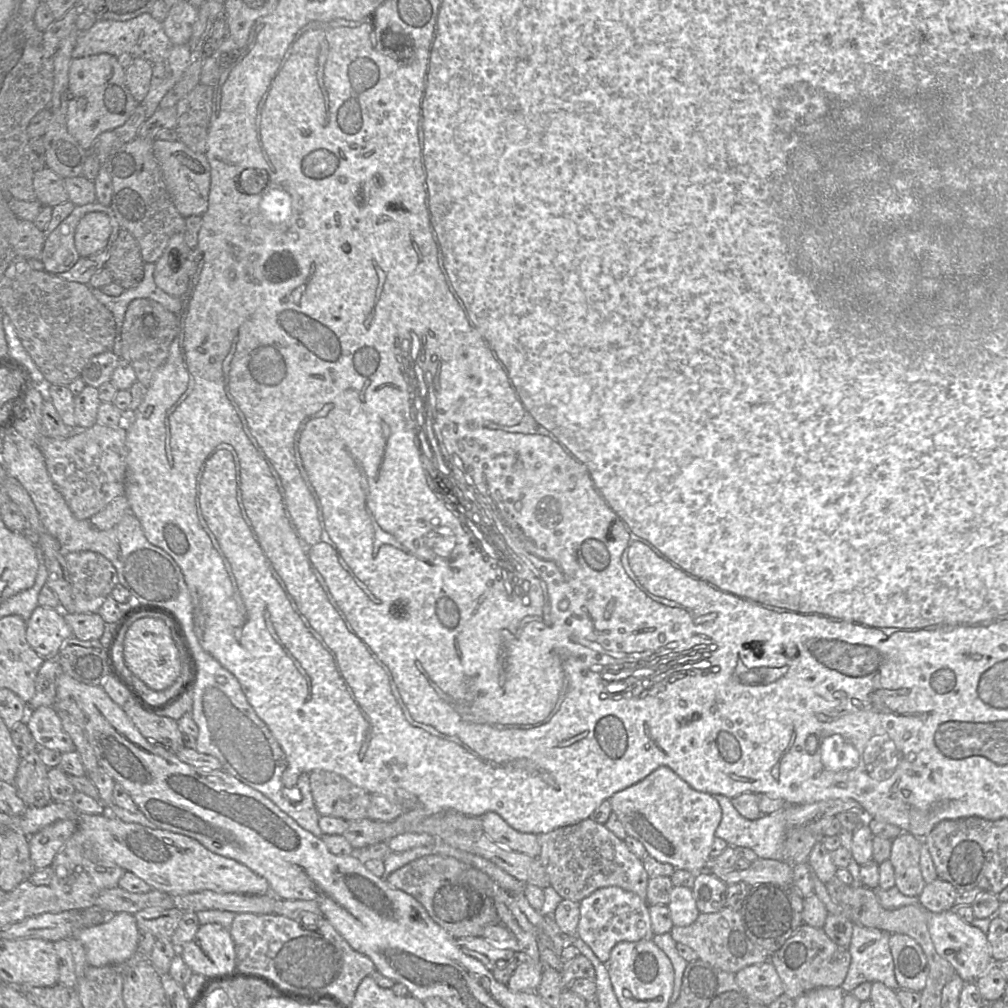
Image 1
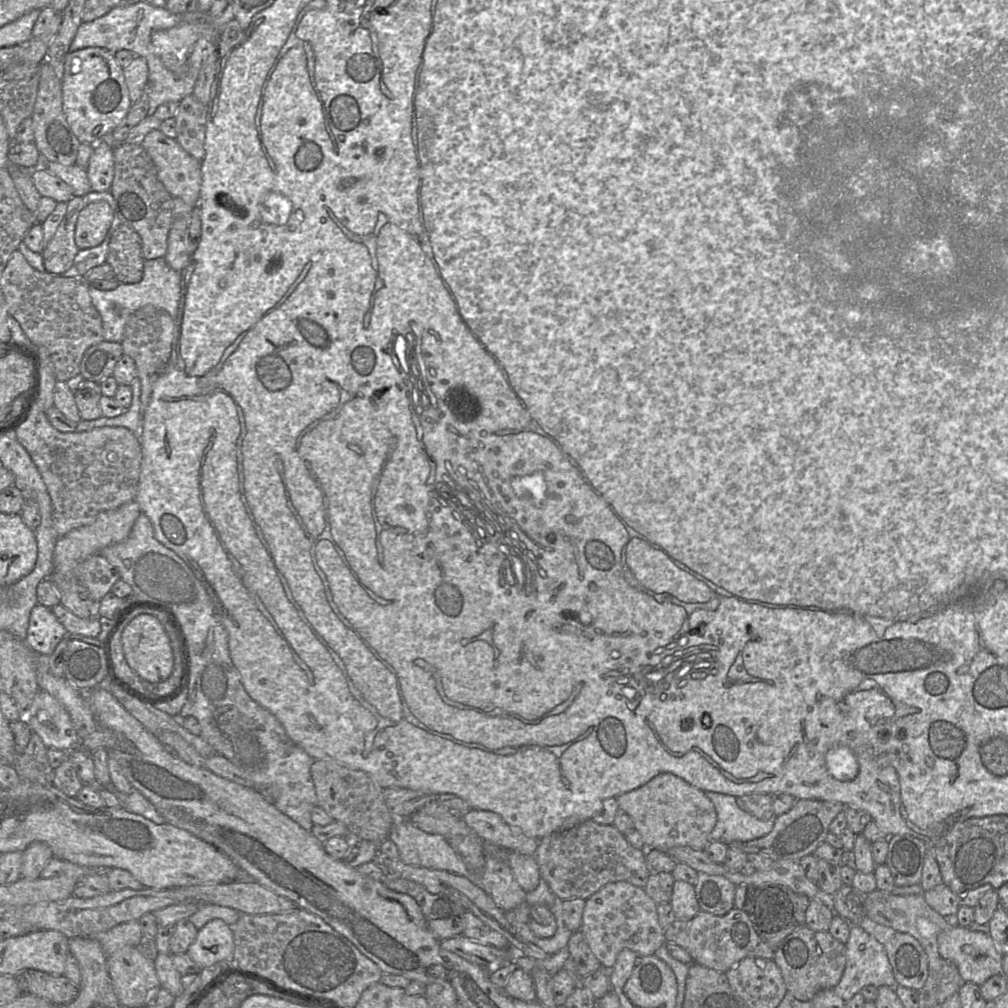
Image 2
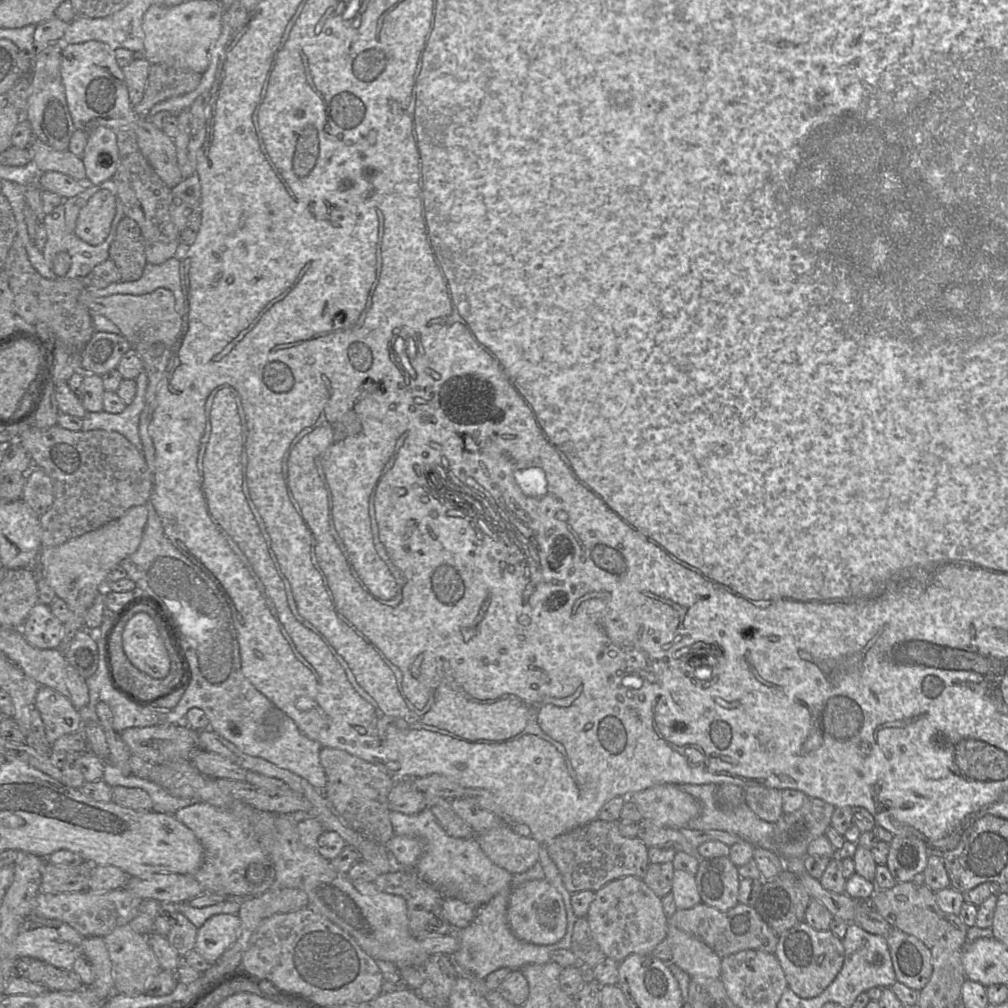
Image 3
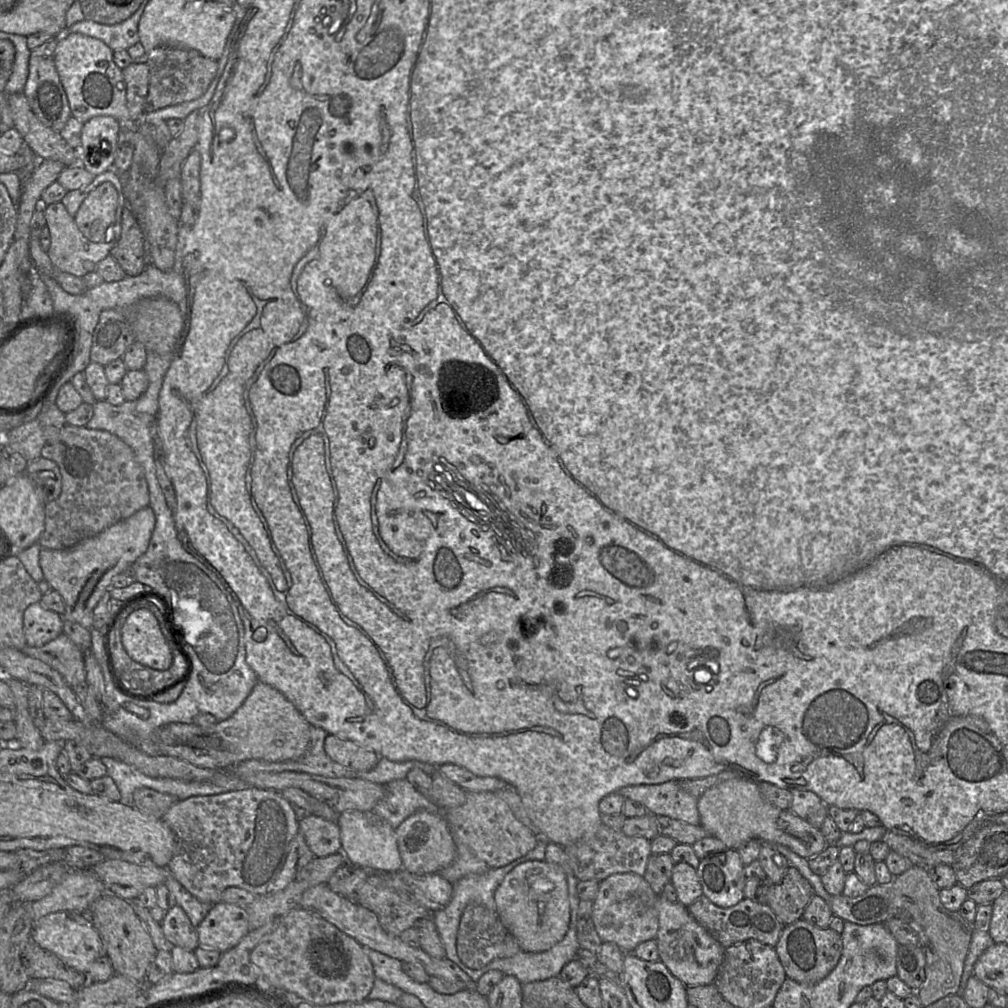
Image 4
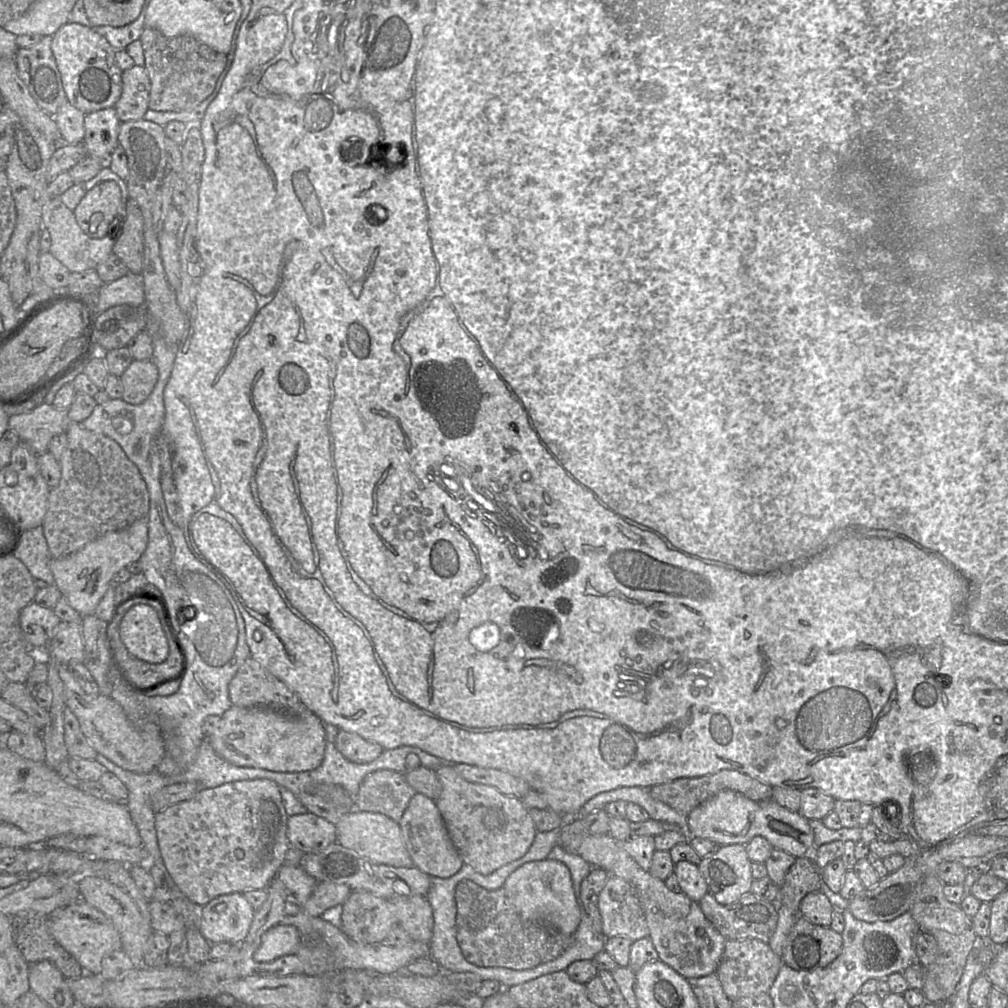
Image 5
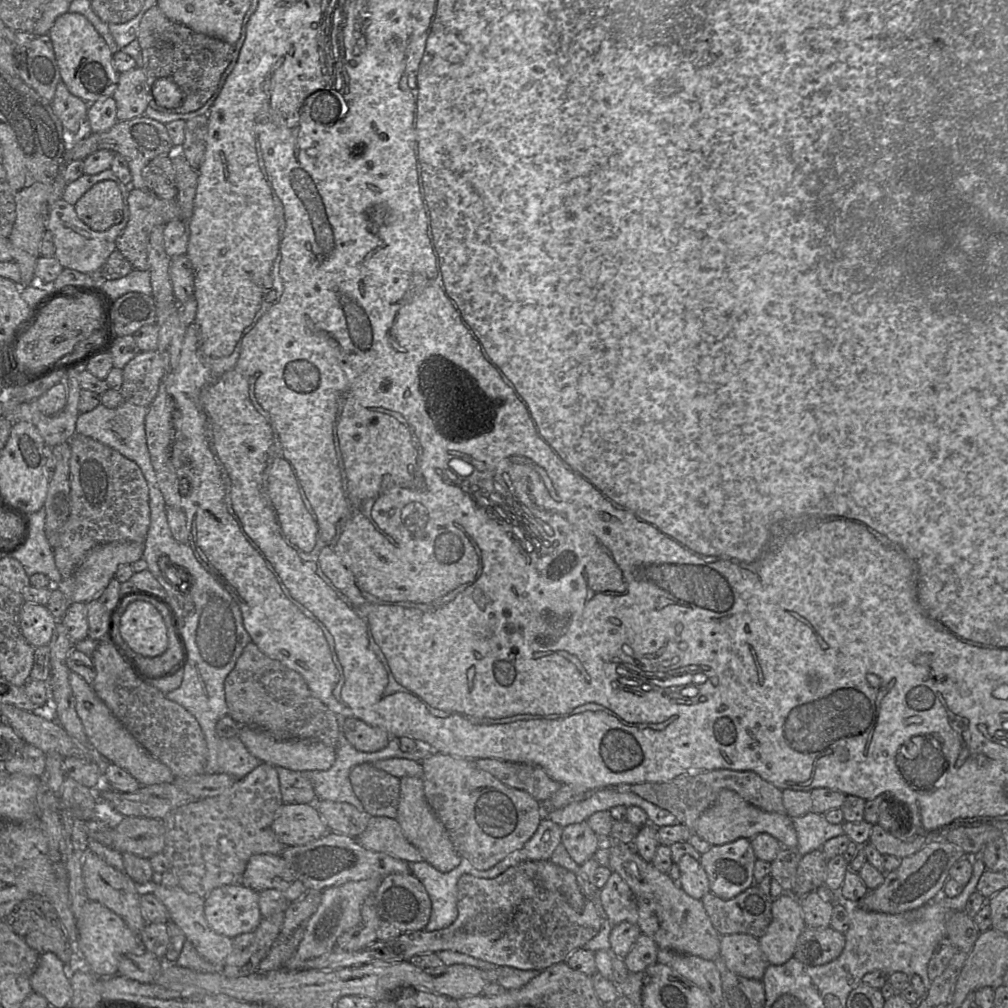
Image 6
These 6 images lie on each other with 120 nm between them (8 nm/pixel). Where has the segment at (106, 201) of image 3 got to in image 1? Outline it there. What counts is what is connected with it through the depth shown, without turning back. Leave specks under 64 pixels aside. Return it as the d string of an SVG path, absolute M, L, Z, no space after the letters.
M89 212L78 222L74 244L80 257L88 257L101 252L109 241L112 227L104 212Z

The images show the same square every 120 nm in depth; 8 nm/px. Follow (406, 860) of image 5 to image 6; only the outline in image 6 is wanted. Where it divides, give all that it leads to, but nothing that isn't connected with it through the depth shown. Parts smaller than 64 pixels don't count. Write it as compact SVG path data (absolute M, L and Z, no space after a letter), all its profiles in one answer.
M371 817L367 828L355 839L367 850L383 852L406 862L421 862L424 860L419 851L405 838L396 818Z

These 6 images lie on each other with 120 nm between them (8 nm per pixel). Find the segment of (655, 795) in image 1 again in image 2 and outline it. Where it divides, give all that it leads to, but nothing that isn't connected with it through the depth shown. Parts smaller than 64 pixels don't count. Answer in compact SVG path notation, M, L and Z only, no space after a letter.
M660 773L643 786L616 797L619 809L627 813L642 836L646 849L667 852L676 846L704 851L717 822L714 804L705 793L671 773Z

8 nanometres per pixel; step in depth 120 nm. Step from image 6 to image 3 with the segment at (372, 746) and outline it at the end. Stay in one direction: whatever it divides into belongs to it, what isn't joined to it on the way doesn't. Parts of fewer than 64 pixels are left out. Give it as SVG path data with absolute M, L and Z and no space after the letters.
M322 747L320 762L327 777L324 794L336 811L354 831L382 846L394 836L390 821L388 794L395 784L376 765L362 760L346 751Z

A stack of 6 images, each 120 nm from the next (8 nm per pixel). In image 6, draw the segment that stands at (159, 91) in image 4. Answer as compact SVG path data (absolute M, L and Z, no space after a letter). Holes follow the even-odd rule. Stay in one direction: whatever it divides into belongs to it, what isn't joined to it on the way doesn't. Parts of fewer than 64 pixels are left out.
M157 5L152 6L142 16L138 27L136 40L140 45L142 53L143 64L141 68L146 75L146 92L148 106L159 112L164 113L185 114L194 112L195 110L201 108L211 98L211 96L217 89L221 75L228 67L232 59L234 49L233 45L230 45L222 40L195 32L182 24L172 22L162 13ZM159 78L170 78L181 89L183 93L183 100L177 108L165 109L158 106L155 102L151 94L151 86Z

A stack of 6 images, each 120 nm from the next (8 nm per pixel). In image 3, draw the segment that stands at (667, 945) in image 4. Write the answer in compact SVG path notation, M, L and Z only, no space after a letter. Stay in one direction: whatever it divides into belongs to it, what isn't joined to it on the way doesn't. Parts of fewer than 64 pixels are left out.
M668 919L665 939L672 950L671 962L691 979L720 979L722 958L697 938L670 925Z

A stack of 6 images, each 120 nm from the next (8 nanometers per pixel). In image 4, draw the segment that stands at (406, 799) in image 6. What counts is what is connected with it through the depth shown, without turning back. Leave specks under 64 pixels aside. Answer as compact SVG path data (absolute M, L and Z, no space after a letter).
M416 811L396 828L395 838L403 869L413 874L437 873L451 864L457 854L453 835L442 811L441 814Z

